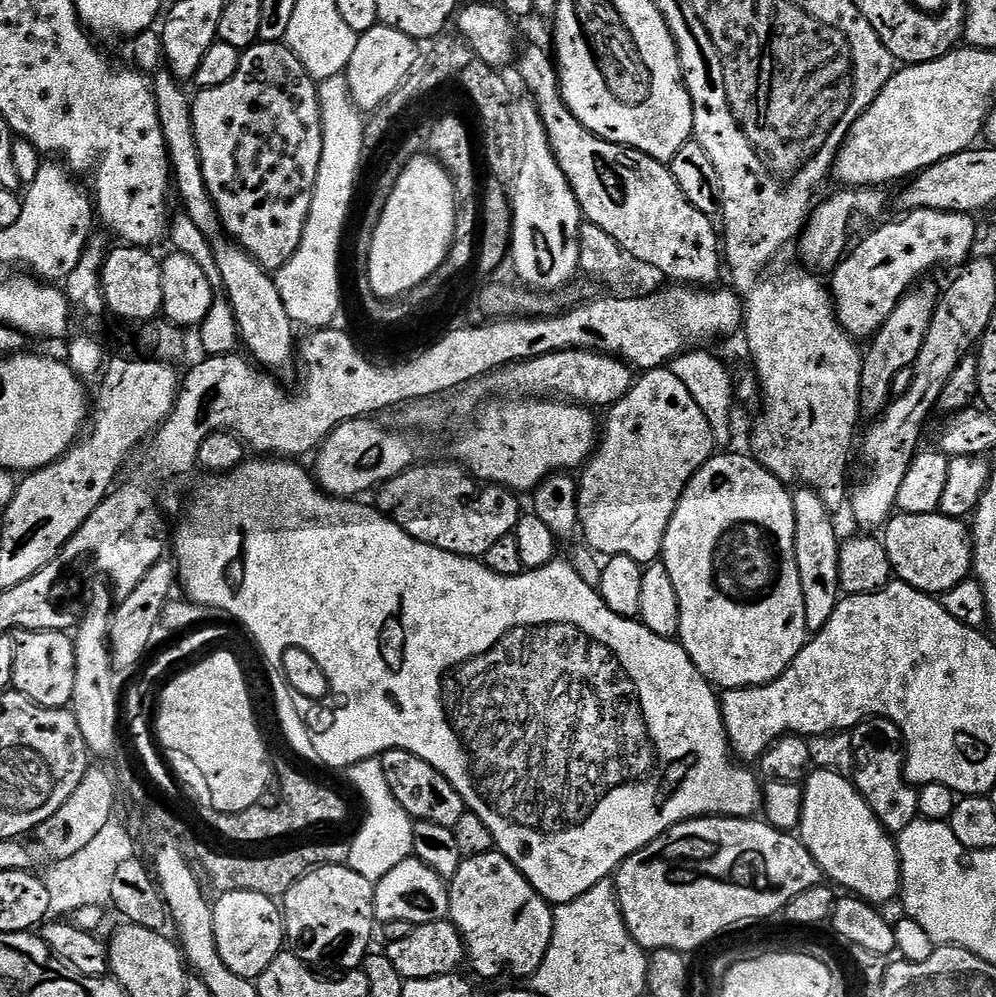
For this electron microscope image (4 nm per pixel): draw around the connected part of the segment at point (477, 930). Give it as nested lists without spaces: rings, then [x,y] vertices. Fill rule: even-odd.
[[[498,851],[461,859],[448,889],[448,914],[466,949],[466,960],[480,976],[496,980],[499,976],[531,978],[543,964],[551,946],[553,905],[542,899],[527,878]]]

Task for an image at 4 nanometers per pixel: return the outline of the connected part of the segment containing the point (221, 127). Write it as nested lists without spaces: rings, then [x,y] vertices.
[[[257,42],[251,48],[245,48],[240,54],[240,65],[230,78],[230,82],[222,82],[222,86],[199,89],[192,100],[192,121],[194,122],[194,138],[198,144],[198,154],[202,164],[202,178],[206,180],[206,190],[214,202],[214,206],[220,215],[220,221],[224,223],[224,231],[241,244],[248,253],[266,270],[280,269],[288,262],[302,241],[303,227],[306,226],[307,214],[310,212],[310,202],[314,195],[315,178],[318,175],[319,156],[322,154],[322,122],[319,112],[319,94],[317,81],[306,74],[302,62],[294,58],[294,54],[288,49],[287,44],[266,44]]]

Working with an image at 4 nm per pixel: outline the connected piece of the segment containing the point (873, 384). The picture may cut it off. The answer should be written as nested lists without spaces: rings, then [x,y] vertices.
[[[928,284],[925,288],[917,287],[909,291],[894,306],[890,318],[871,337],[872,345],[863,353],[864,365],[862,366],[862,378],[860,379],[860,410],[861,413],[875,418],[888,407],[893,399],[892,383],[898,374],[898,370],[906,370],[912,367],[912,363],[918,358],[918,350],[922,350],[922,342],[926,338],[926,330],[932,321],[932,315],[936,309],[938,288]]]

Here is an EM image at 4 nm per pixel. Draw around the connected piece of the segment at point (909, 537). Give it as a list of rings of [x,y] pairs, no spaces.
[[[939,512],[893,515],[883,529],[882,543],[893,573],[920,592],[949,592],[969,579],[974,568],[969,525],[964,520],[942,516]]]

